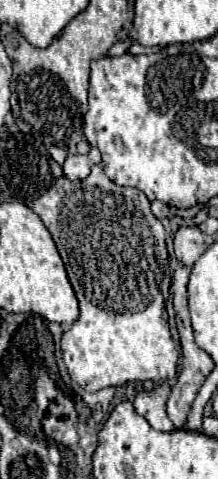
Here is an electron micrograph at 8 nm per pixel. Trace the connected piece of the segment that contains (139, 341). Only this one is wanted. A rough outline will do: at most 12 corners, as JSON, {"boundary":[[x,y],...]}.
{"boundary":[[101,165],[31,207],[81,315],[85,391],[177,375],[165,229]]}

